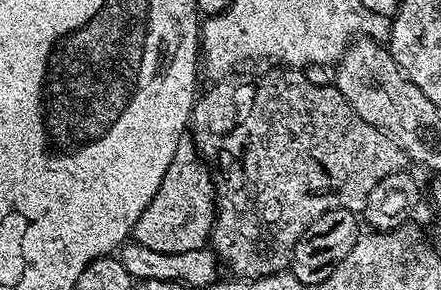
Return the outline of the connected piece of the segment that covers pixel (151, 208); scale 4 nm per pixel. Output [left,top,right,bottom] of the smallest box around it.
[132,138,216,252]

